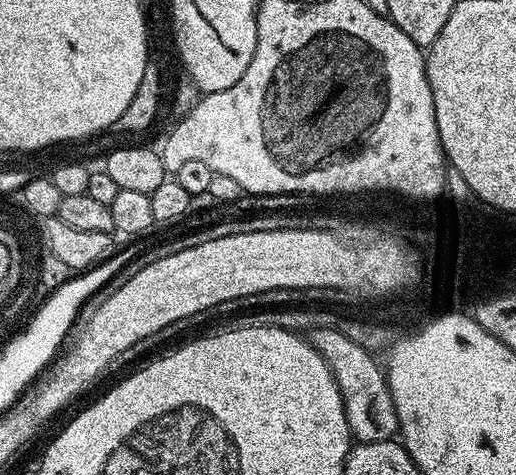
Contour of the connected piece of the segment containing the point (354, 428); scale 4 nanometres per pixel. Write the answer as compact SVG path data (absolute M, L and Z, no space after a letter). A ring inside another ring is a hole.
M320 326L314 329L311 334L313 347L323 356L323 360L331 368L335 380L339 384L339 392L343 396L343 408L347 416L349 433L358 443L387 441L396 439L399 431L397 429L397 413L395 412L395 400L391 400L389 382L385 379L385 372L382 363L372 353L365 350L356 342L349 340L346 335L338 330L332 330L327 326Z

